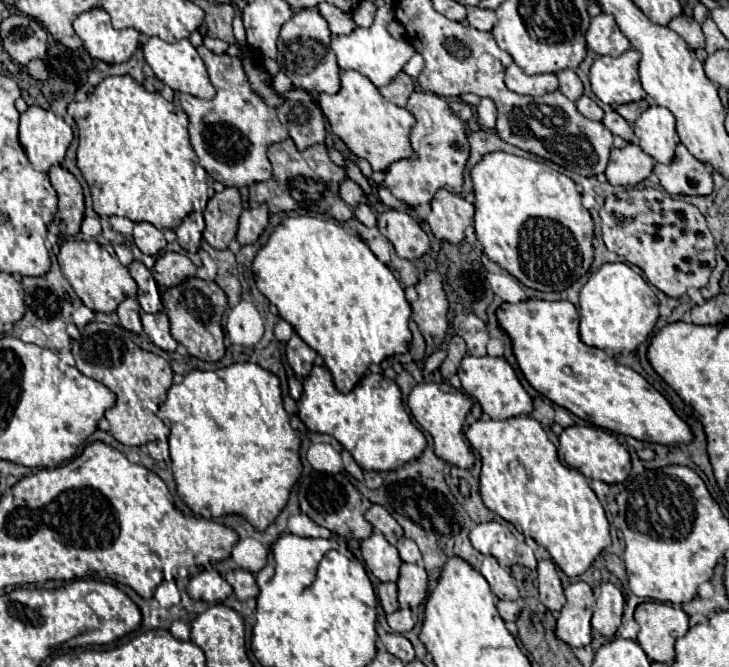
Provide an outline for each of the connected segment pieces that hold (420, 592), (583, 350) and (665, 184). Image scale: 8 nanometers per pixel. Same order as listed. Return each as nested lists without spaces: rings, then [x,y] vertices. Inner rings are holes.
[[[402,564],[398,578],[400,608],[416,610],[428,594],[428,574],[418,564]]]
[[[524,300],[518,304],[504,302],[496,310],[498,324],[502,330],[510,336],[512,340],[512,352],[516,356],[518,368],[524,374],[524,378],[530,382],[534,390],[544,394],[548,400],[554,404],[570,410],[578,418],[600,426],[604,430],[610,430],[614,434],[624,434],[632,436],[636,440],[646,440],[654,444],[666,444],[666,446],[676,446],[676,444],[688,444],[692,440],[692,432],[678,418],[678,414],[672,410],[668,400],[654,388],[650,386],[638,372],[632,368],[616,362],[610,358],[604,350],[590,348],[580,340],[578,334],[578,310],[570,302],[548,302],[548,300]]]
[[[686,146],[676,148],[676,156],[670,166],[656,164],[654,174],[660,180],[660,186],[668,194],[686,194],[686,196],[704,196],[712,192],[712,174],[710,170],[696,160]]]

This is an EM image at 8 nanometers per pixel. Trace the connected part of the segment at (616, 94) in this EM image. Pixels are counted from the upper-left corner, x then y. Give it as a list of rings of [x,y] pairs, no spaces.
[[[634,48],[616,58],[598,56],[590,68],[590,84],[594,94],[610,106],[646,98],[638,78],[638,62],[640,52]]]

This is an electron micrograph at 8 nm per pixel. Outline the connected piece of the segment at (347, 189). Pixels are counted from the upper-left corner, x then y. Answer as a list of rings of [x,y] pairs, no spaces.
[[[346,178],[342,184],[340,184],[340,198],[348,204],[348,206],[358,206],[362,202],[366,202],[366,192],[350,178]]]

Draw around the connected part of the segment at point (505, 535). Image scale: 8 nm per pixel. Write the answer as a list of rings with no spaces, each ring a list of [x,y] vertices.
[[[482,522],[470,530],[472,546],[484,556],[494,556],[498,564],[510,568],[516,564],[516,536],[508,526],[498,522]]]

